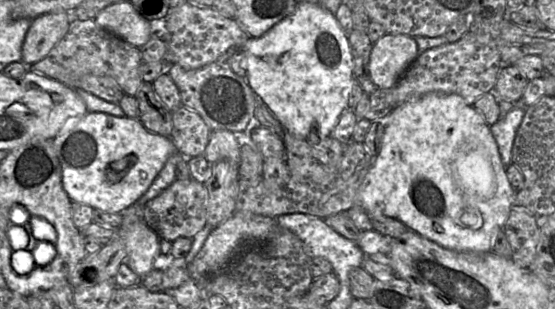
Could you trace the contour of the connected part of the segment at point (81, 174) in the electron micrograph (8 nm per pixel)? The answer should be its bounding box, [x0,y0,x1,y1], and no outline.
[53,112,176,214]

